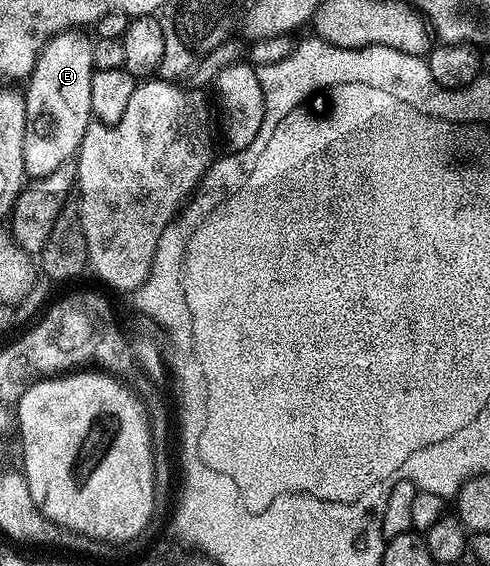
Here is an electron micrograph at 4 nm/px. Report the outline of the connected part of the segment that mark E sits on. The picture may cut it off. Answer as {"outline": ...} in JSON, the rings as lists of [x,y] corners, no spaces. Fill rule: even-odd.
{"outline":[[[70,30],[52,36],[41,51],[35,70],[27,77],[29,88],[24,89],[27,102],[27,130],[23,134],[23,162],[26,177],[46,176],[51,174],[51,170],[63,166],[63,162],[74,159],[81,148],[83,134],[93,120],[91,110],[91,78],[95,71],[93,40],[85,37],[83,33],[81,30]]]}

